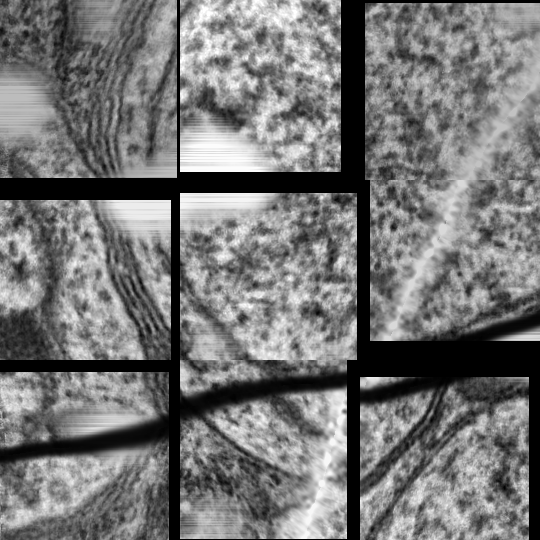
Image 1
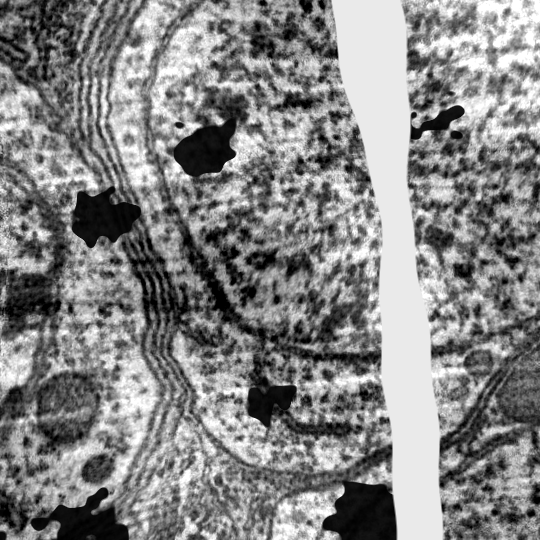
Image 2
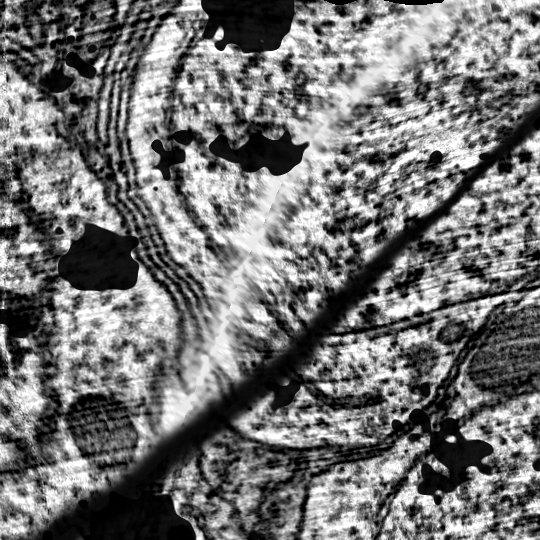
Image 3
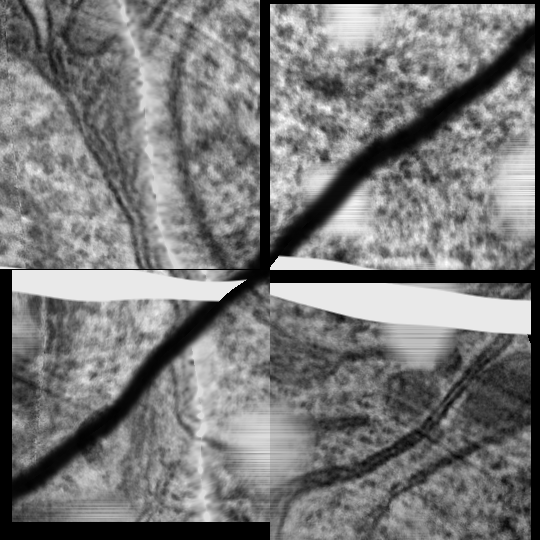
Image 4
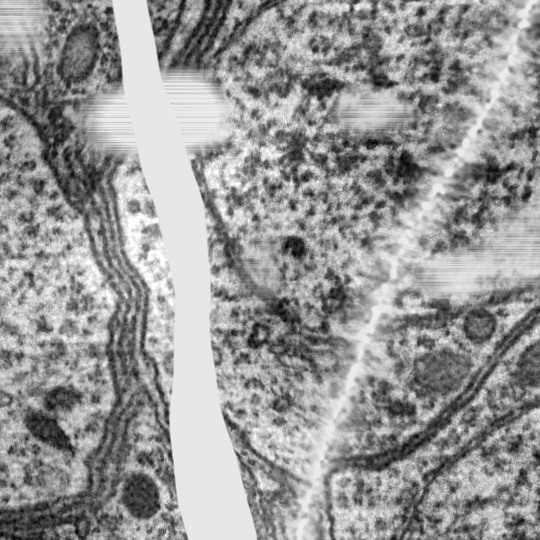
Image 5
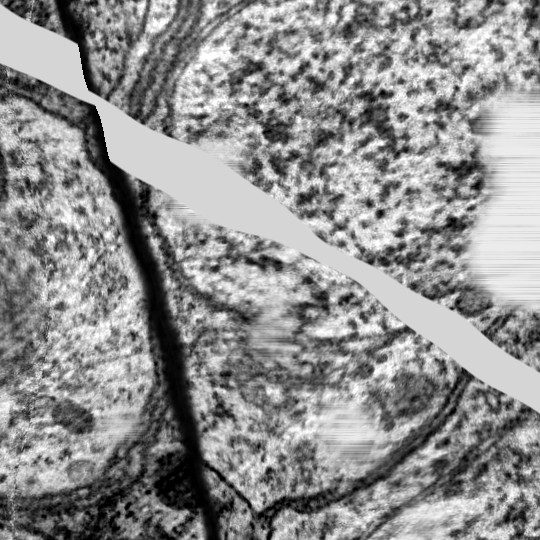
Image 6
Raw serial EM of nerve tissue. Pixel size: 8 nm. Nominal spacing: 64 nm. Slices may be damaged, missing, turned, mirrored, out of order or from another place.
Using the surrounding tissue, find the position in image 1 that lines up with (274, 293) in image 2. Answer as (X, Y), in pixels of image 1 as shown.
(290, 339)

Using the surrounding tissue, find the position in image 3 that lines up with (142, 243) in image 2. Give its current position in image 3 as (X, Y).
(163, 254)

